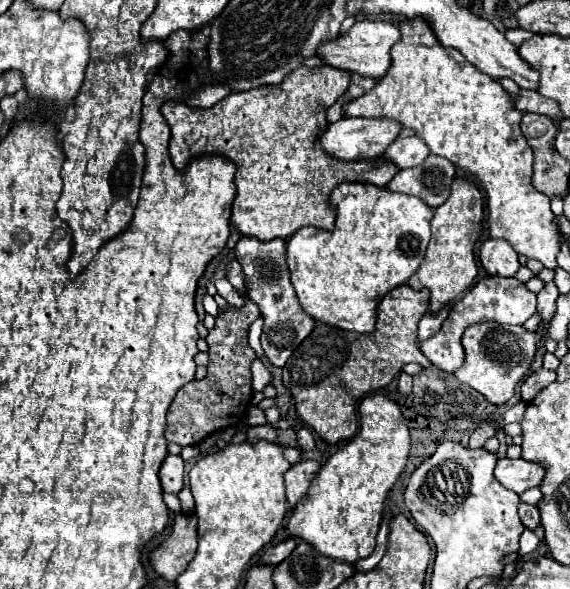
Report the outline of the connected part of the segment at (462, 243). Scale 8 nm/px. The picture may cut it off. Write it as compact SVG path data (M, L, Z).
M455 178L451 184L449 200L437 206L435 216L431 220L431 242L427 246L425 260L409 280L409 286L413 290L421 288L431 290L431 312L437 312L443 304L447 304L447 300L459 298L473 284L477 276L473 246L481 236L483 230L481 222L483 222L481 190L465 178Z

